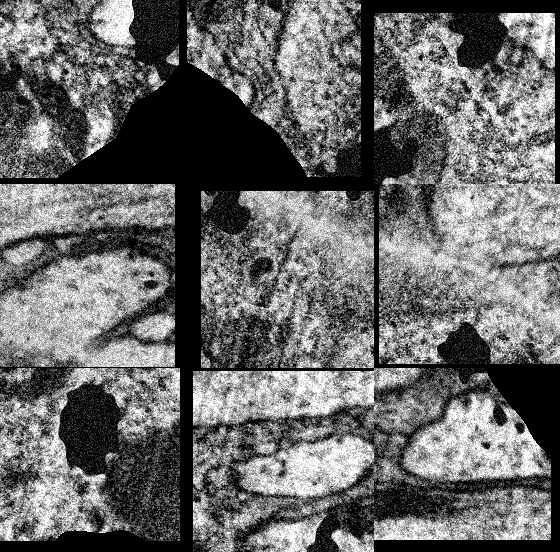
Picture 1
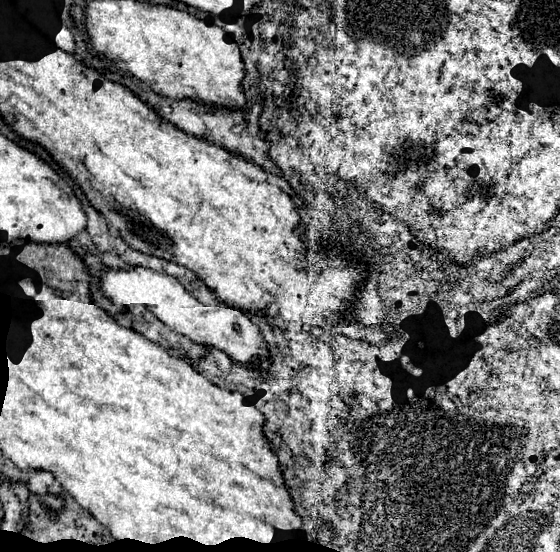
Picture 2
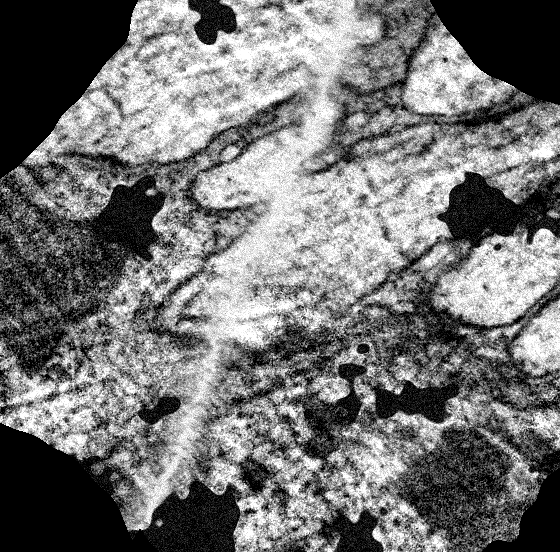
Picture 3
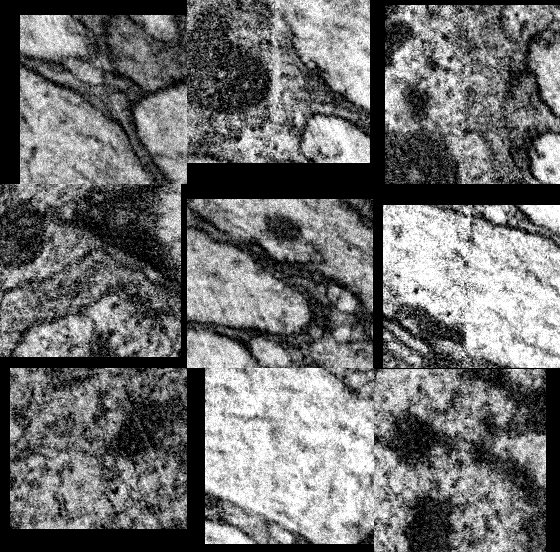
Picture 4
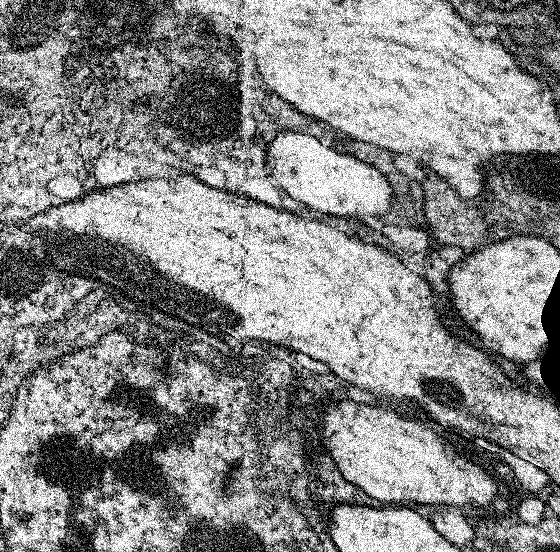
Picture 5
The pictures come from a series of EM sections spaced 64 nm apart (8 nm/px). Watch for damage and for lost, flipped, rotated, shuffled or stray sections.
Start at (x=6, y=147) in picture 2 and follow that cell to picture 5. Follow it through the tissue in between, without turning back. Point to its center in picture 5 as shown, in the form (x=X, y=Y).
(x=517, y=296)

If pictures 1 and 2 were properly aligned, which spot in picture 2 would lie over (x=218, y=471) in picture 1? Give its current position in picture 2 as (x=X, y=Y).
(x=256, y=359)

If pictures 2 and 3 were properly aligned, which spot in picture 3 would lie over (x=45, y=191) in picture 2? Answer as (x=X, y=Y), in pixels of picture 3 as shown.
(x=461, y=85)

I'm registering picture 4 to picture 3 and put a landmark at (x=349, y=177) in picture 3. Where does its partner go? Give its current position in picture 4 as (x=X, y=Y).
(x=50, y=103)

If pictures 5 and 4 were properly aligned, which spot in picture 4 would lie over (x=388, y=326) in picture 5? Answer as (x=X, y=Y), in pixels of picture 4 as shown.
(x=59, y=158)

